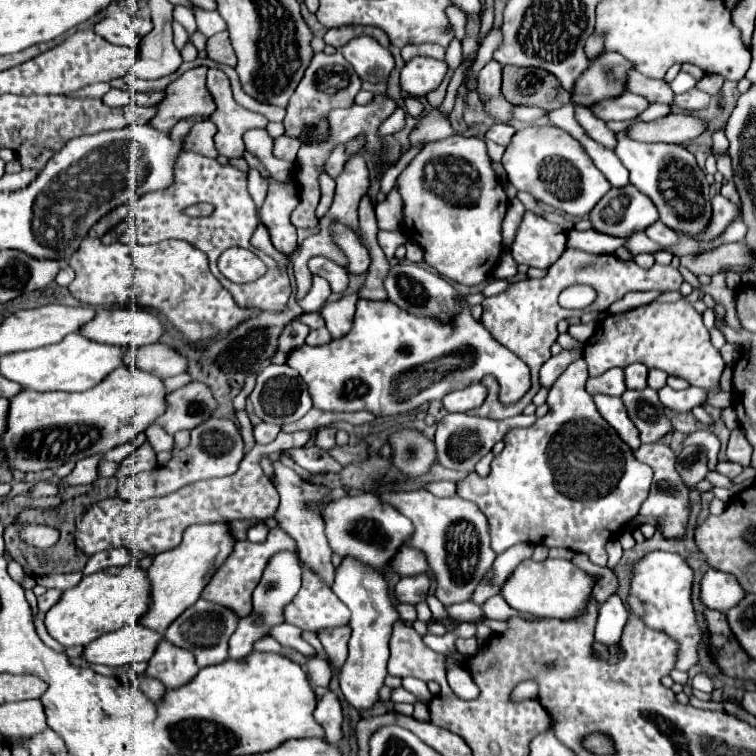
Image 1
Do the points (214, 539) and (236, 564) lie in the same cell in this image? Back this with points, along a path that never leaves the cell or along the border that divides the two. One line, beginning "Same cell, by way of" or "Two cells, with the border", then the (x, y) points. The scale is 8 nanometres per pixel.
Two cells, with the border (204, 588), (210, 583), (212, 576), (218, 571), (218, 568), (224, 565), (224, 562), (230, 556), (231, 551), (234, 551), (234, 546), (237, 543)

